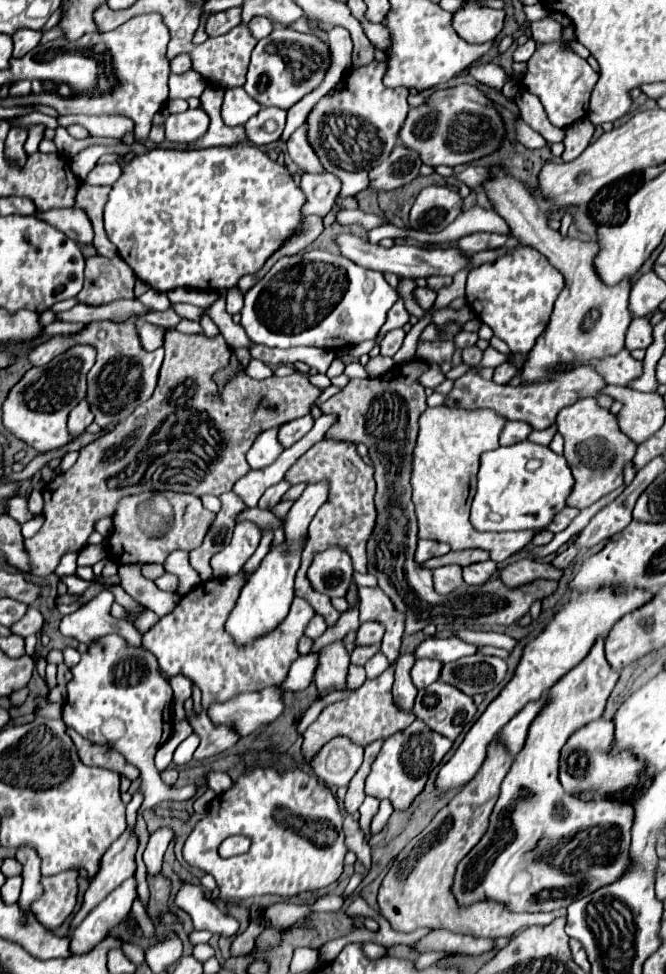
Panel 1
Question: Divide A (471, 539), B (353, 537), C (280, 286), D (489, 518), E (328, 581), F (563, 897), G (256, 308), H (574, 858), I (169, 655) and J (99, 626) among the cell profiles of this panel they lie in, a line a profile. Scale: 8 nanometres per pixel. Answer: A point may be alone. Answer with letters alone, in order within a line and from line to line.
A
B
C G
D
E
F H
I
J

